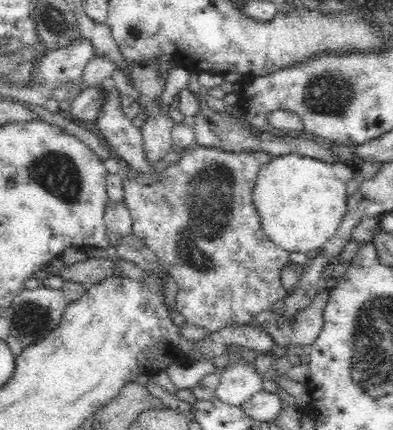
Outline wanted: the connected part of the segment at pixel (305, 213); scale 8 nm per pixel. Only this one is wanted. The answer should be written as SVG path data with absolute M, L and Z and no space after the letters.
M299 154L273 156L263 165L252 198L265 235L281 249L301 253L320 249L336 234L348 204L346 183L337 179L331 163Z

